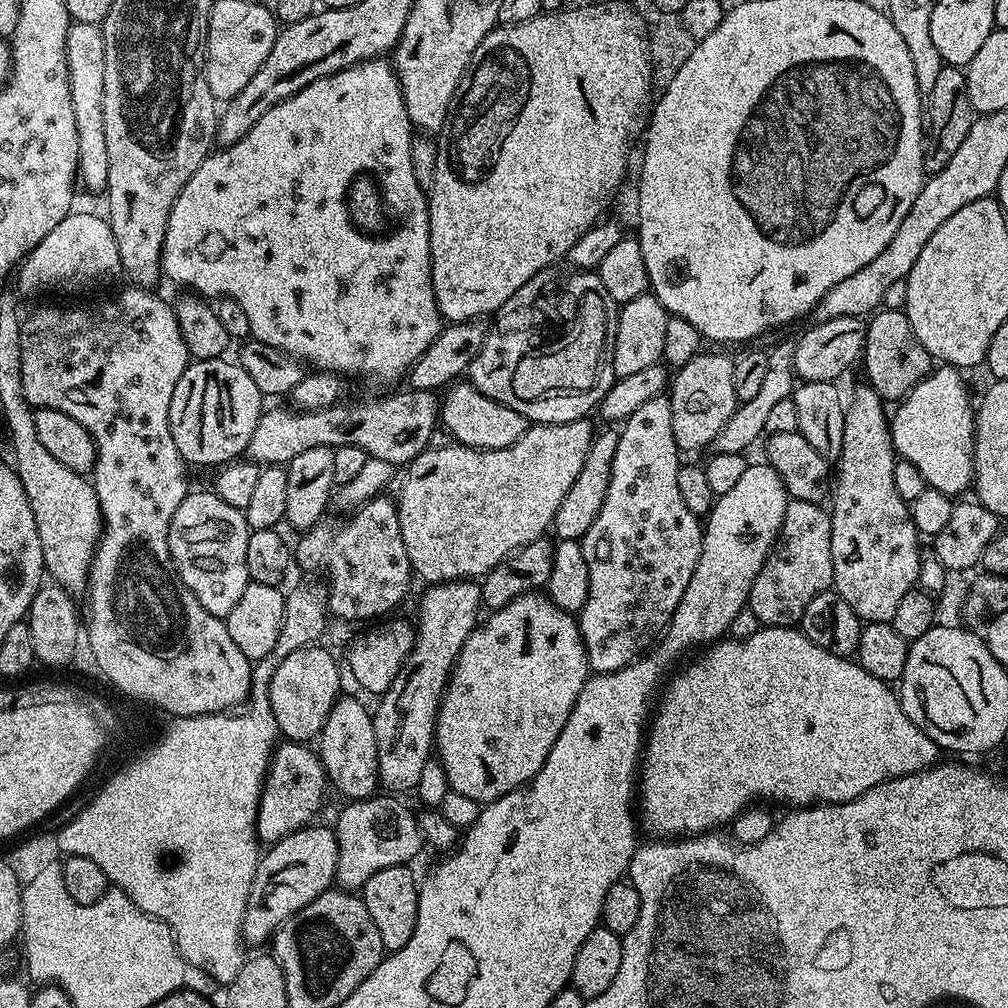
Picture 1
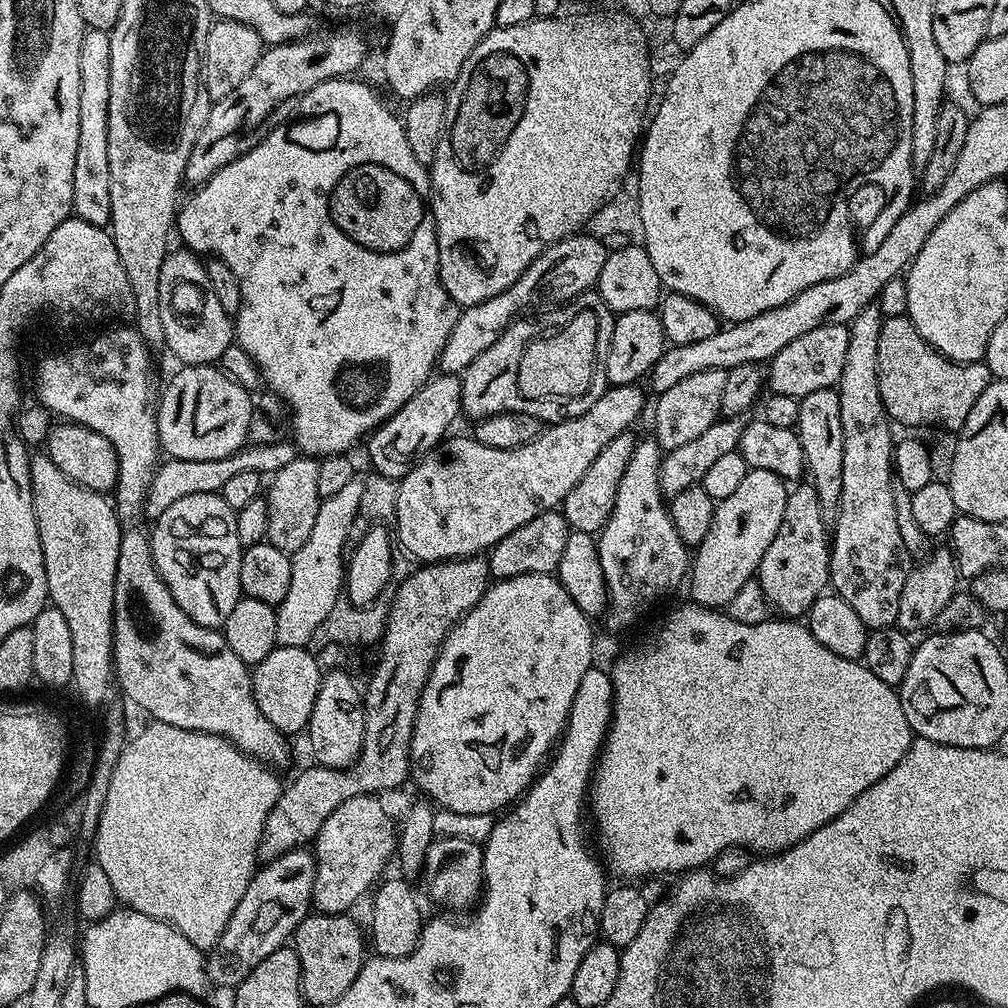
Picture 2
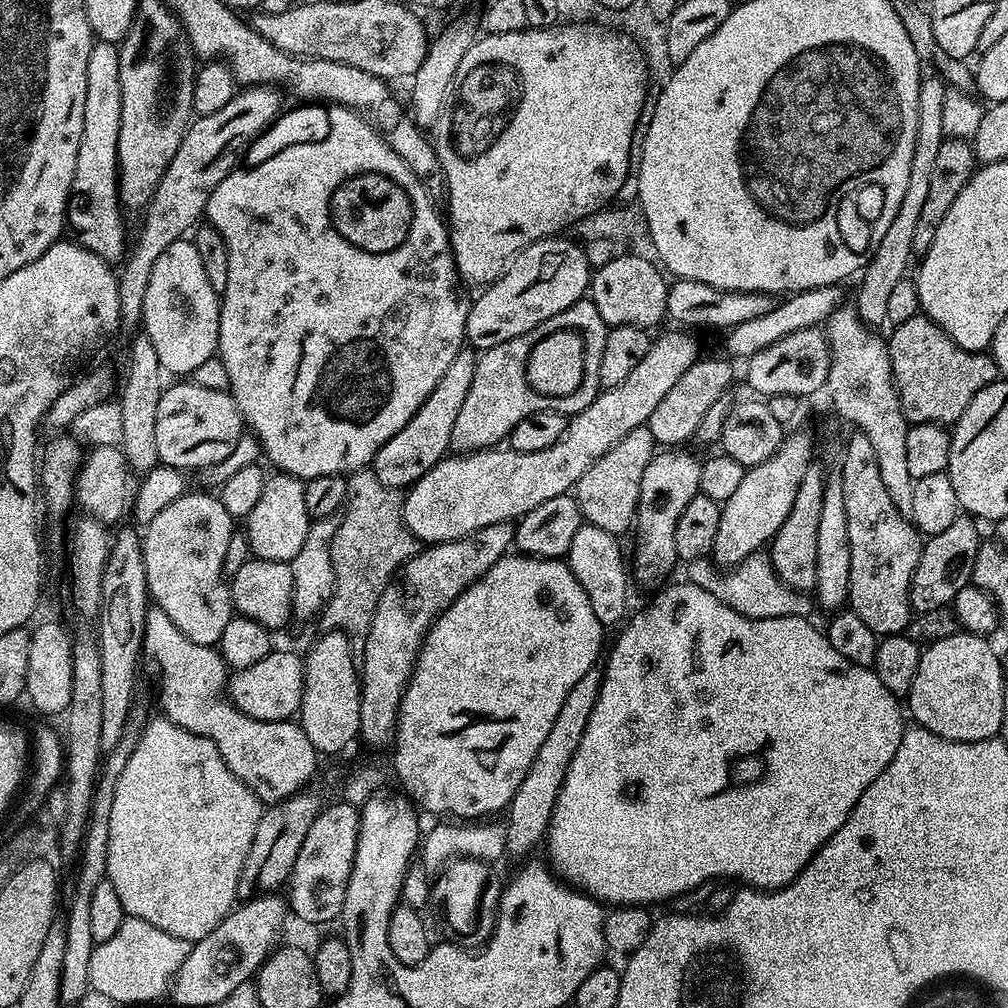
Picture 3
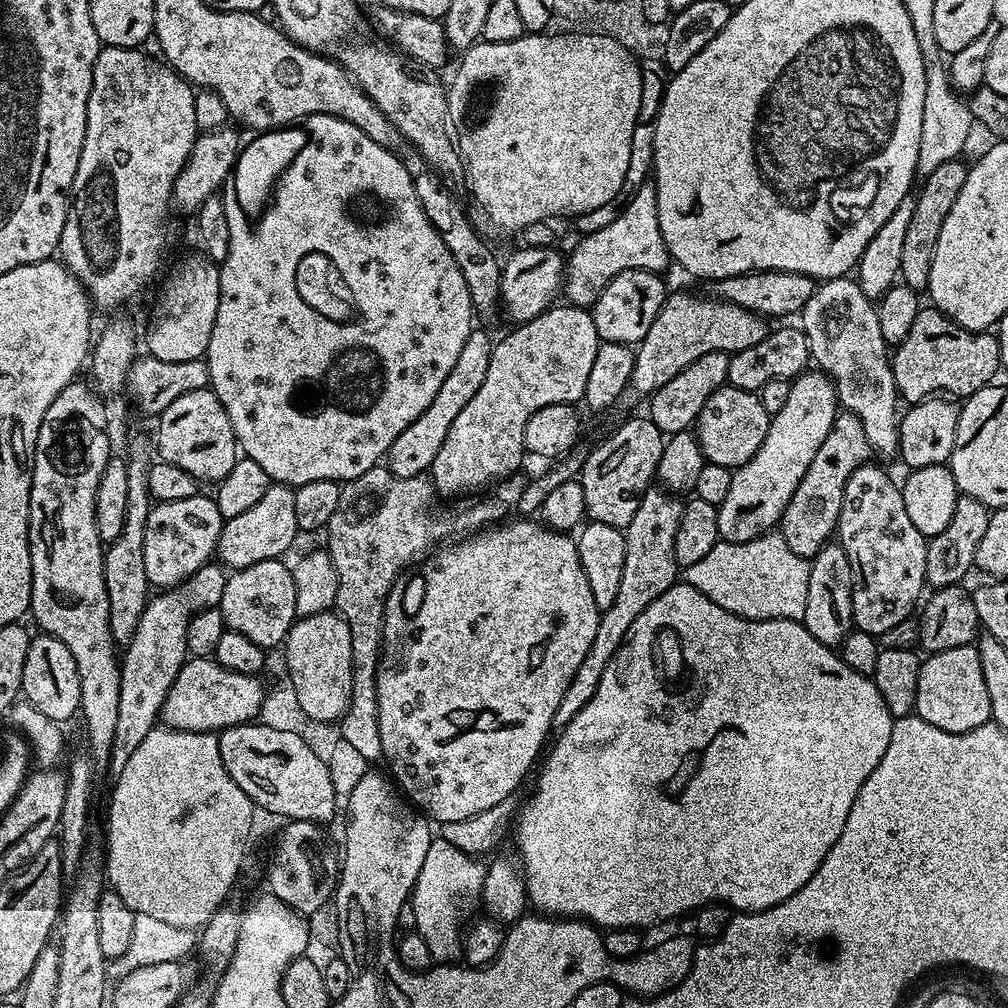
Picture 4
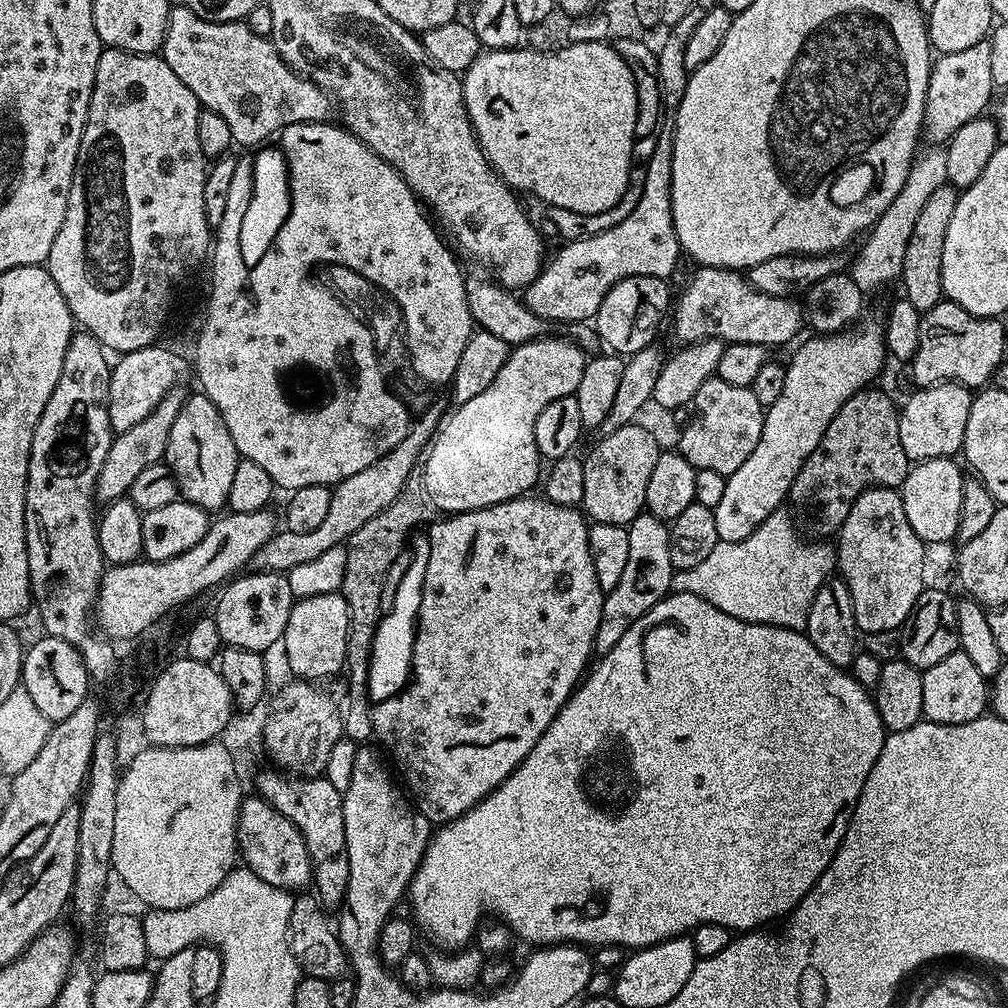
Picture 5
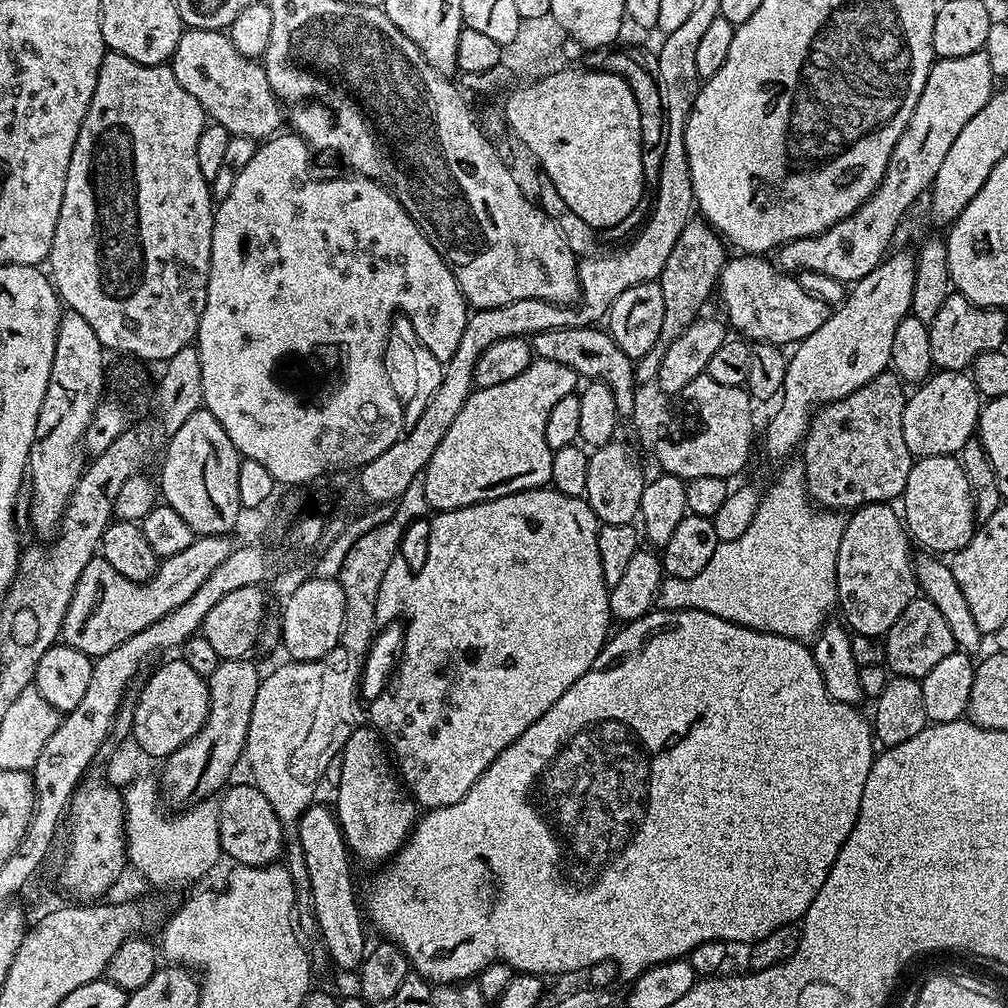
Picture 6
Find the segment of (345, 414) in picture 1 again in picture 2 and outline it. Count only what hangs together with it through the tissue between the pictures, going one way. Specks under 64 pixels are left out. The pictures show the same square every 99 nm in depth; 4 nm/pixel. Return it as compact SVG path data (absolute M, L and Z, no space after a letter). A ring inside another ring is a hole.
M433 375L432 379L427 380L422 386L422 390L418 390L418 394L414 394L414 398L406 402L406 406L402 406L386 423L367 437L368 456L376 467L373 469L379 475L399 481L421 458L427 456L449 435L448 427L462 416L460 381L459 375ZM277 442L270 445L246 446L239 452L226 458L214 458L213 460L174 460L165 459L156 469L152 476L152 481L148 487L148 494L144 497L142 505L143 515L155 518L162 515L178 498L190 498L190 494L210 494L220 493L222 486L226 486L226 481L236 477L243 472L258 472L261 474L271 474L277 472L286 462L295 460L298 449L295 443Z

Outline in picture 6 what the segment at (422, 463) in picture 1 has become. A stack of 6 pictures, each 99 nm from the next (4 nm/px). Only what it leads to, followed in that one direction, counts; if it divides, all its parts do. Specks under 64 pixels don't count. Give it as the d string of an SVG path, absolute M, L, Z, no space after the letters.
M736 254L736 257L725 259L724 268L720 271L718 281L718 300L724 303L723 315L727 323L733 329L737 328L741 337L752 342L767 342L781 346L795 346L801 340L810 338L822 322L830 314L830 304L820 300L812 293L807 293L799 284L795 275L781 270L775 263L768 261L769 257L764 254Z

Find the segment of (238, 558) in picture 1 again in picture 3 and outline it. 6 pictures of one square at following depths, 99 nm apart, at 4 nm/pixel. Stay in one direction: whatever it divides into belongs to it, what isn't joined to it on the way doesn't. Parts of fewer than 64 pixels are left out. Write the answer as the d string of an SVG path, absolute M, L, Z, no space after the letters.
M194 492L179 496L166 510L158 510L143 529L144 565L151 603L162 609L190 642L210 648L219 645L222 629L234 615L232 589L224 571L234 518L215 495Z

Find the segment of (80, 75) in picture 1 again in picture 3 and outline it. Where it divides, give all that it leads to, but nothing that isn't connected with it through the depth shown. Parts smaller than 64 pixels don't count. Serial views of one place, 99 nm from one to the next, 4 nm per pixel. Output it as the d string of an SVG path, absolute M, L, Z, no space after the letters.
M112 42L93 43L90 62L86 62L86 110L82 118L82 142L78 146L78 162L74 166L72 192L68 196L66 224L69 229L73 228L76 231L75 243L109 262L116 262L116 259L119 261L126 252L123 216L125 213L120 203L116 162L121 114L119 47Z

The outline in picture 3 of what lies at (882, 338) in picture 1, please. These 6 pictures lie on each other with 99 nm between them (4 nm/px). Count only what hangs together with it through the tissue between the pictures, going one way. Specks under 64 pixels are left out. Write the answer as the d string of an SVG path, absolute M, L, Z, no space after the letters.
M918 314L914 318L906 318L906 322L895 325L891 331L892 337L888 336L886 343L893 382L900 399L901 412L909 425L955 425L966 410L966 406L970 406L974 394L978 394L978 390L990 386L998 378L996 363L992 361L991 355L987 351L971 352L958 346L929 316Z

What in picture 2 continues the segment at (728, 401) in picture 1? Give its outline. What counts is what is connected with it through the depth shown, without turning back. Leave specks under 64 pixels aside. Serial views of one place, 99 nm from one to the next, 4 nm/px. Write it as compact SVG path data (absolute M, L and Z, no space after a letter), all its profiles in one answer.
M702 370L698 374L690 374L690 378L682 378L682 382L677 382L675 386L670 386L670 390L655 397L656 413L652 416L656 423L654 439L665 453L698 438L721 419L722 390L726 390L727 377L725 370Z

